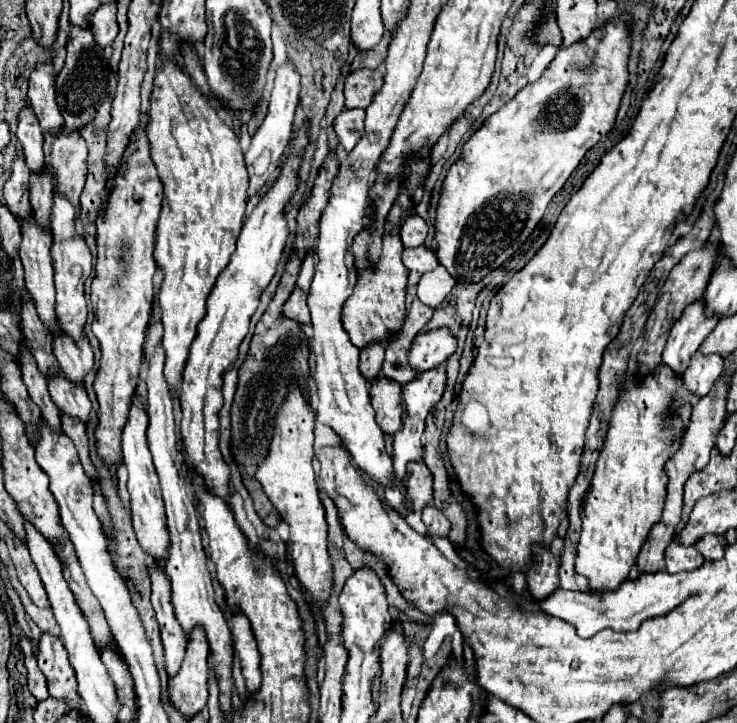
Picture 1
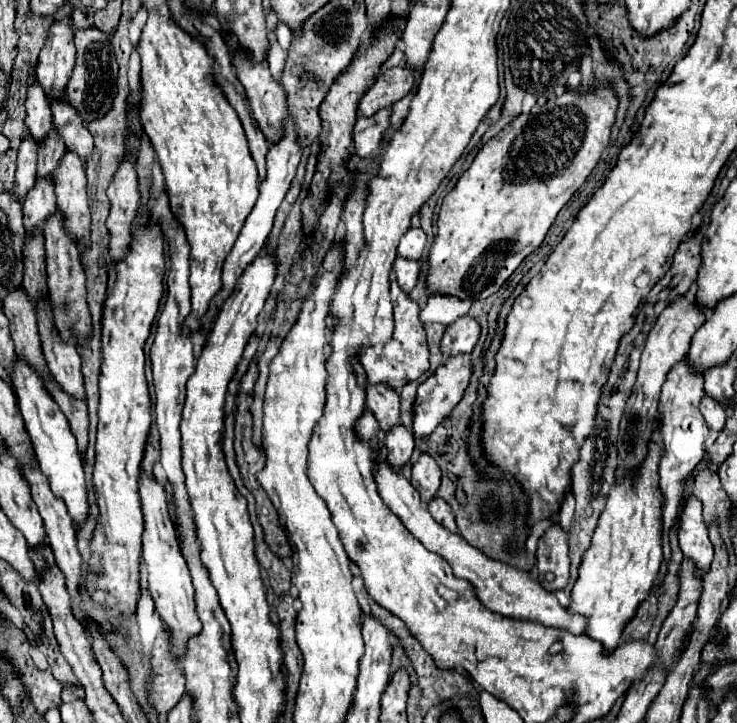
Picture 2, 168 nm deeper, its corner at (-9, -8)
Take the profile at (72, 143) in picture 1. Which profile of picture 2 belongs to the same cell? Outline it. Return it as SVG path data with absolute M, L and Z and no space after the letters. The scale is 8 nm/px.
M53 101L51 111L55 123L53 129L63 139L67 151L75 151L85 161L93 151L93 135L87 131L87 127L67 101Z

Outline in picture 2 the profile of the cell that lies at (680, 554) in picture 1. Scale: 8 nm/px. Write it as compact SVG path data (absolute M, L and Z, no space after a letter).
M693 495L689 497L689 503L685 505L685 511L681 515L679 547L683 555L693 561L697 575L703 577L713 561L713 545L707 535L707 525L701 517L701 503Z

